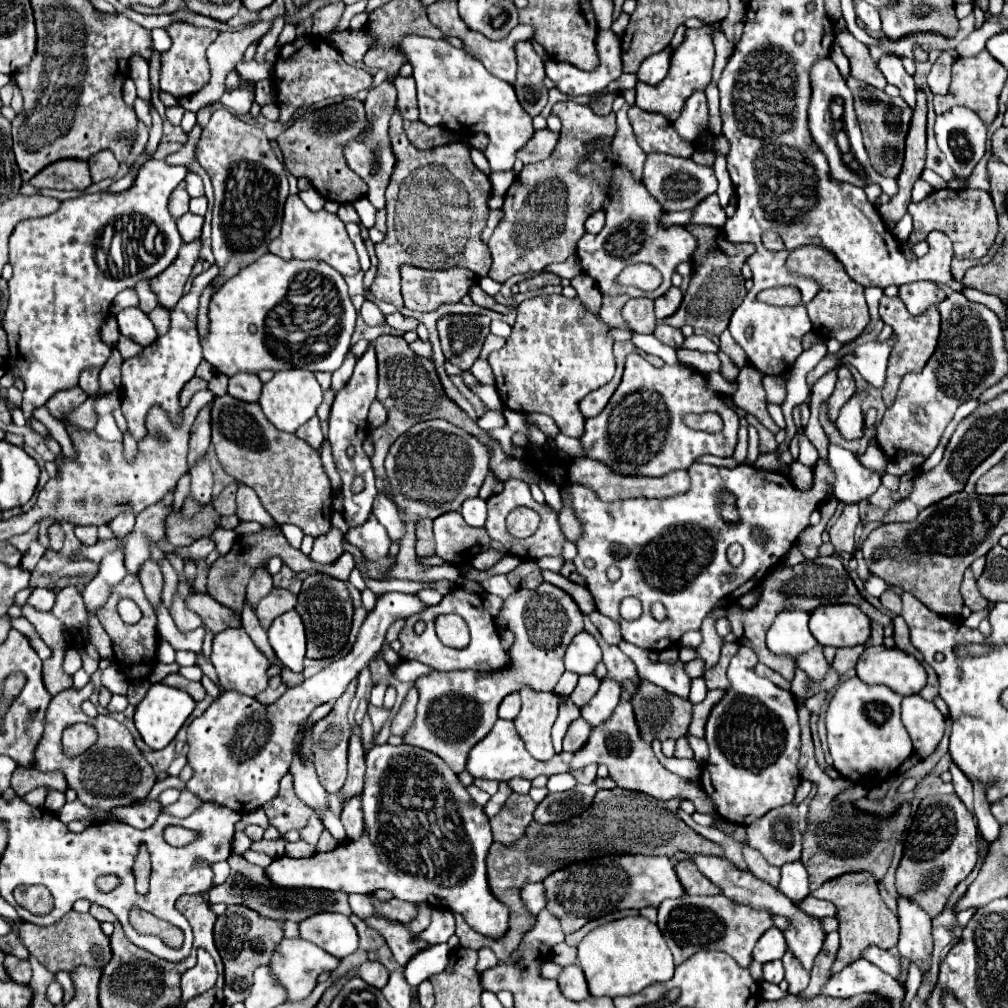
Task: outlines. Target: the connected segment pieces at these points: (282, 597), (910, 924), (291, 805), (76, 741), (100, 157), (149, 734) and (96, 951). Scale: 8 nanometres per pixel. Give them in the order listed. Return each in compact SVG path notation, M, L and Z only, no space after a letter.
M274 588L268 596L264 596L260 600L260 604L256 606L256 616L260 620L260 624L264 628L268 628L272 624L274 618L278 618L280 614L292 610L296 606L296 596L288 590L280 590L280 588Z
M900 898L898 908L912 908L900 914L900 940L898 950L900 956L910 956L914 964L918 964L922 978L930 970L932 956L932 924L924 910L918 904Z
M286 774L280 780L280 792L274 800L262 806L266 816L270 818L270 824L280 832L286 834L288 830L300 830L308 822L312 808L308 808L304 802L300 802L292 788L292 776Z
M74 724L64 730L62 748L66 756L74 758L74 756L84 754L96 740L98 740L96 730L90 724Z
M102 150L88 160L92 182L100 182L104 178L112 178L118 172L118 160L110 150Z
M152 684L144 696L144 700L136 706L136 714L134 714L134 724L138 728L138 732L142 734L142 740L152 748L152 750L162 750L166 748L174 736L178 734L178 730L182 728L182 724L186 722L186 718L192 714L196 702L192 700L192 696L188 696L186 692L166 686L166 684Z
M70 910L62 920L48 928L40 928L34 924L24 922L18 928L18 938L22 944L28 948L28 952L42 964L46 966L52 974L56 972L70 972L76 970L78 966L92 966L92 968L104 968L108 960L112 958L112 948L108 936L104 936L100 922L96 922L90 914L78 914Z

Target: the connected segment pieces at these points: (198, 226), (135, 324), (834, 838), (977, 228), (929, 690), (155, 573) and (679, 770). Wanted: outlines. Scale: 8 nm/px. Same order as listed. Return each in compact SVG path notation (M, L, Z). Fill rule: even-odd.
M184 214L182 218L176 220L178 224L178 230L180 230L180 236L184 242L192 242L196 238L200 238L200 230L202 230L202 222L204 218L202 216L196 216L196 214Z
M124 308L116 318L118 318L120 334L134 340L140 346L148 346L158 338L150 318L140 308Z
M806 706L798 708L798 716L800 716L800 730L802 730L798 770L802 778L818 786L818 794L810 800L810 810L808 810L808 820L806 820L808 826L802 838L804 868L808 870L808 876L810 876L810 890L820 888L826 880L832 880L840 874L860 872L860 870L870 872L876 880L882 880L882 876L886 874L890 866L894 846L898 838L902 836L906 820L910 816L910 802L904 802L892 816L886 816L886 818L858 810L852 804L834 806L834 798L846 788L852 788L852 780L848 778L832 780L824 774L824 770L818 766L814 758L814 746L812 746L812 736L810 736L810 712L806 710Z
M944 188L944 190L932 192L926 200L922 200L918 204L912 202L908 206L908 212L914 218L914 230L910 234L908 244L902 247L902 251L908 260L916 258L910 247L926 240L928 232L932 232L932 230L940 230L952 240L956 258L980 260L988 252L988 248L994 244L994 236L998 230L998 218L996 218L992 198L984 190L950 190L950 188Z
M924 664L924 668L926 668L926 674L928 674L928 684L920 690L920 696L926 698L926 700L934 700L938 696L938 676L928 664Z
M146 560L140 566L140 570L138 570L138 578L140 578L142 586L144 586L144 594L156 606L160 602L160 594L162 594L162 572L160 572L160 566L154 560Z
M654 740L651 746L656 758L660 760L660 764L662 764L668 772L674 772L674 774L678 774L678 776L682 776L682 778L694 778L694 776L700 776L702 766L700 766L696 760L676 760L676 758L668 758L668 756L664 756L660 748L659 740Z

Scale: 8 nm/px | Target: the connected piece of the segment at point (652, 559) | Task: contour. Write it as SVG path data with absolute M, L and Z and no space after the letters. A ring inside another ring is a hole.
M532 454L530 456L530 464L544 474L550 482L554 482L556 486L564 488L570 496L570 506L576 512L576 518L582 522L582 534L576 542L578 554L574 558L576 570L586 576L588 580L588 590L594 596L596 608L600 614L612 618L614 622L620 624L622 628L622 638L630 644L636 644L644 650L656 650L662 652L668 646L676 644L680 640L680 636L688 630L700 630L702 620L706 618L706 614L716 608L722 606L726 602L726 606L734 604L742 594L748 592L748 588L742 588L748 580L750 590L756 588L762 578L768 574L770 568L778 566L780 560L784 558L784 554L792 548L792 544L796 542L798 534L810 524L808 518L812 514L812 510L818 508L818 504L824 500L826 496L826 486L834 484L834 472L830 468L828 462L818 460L816 468L814 468L814 488L808 492L802 492L798 488L794 488L794 484L790 482L790 478L786 478L784 474L778 472L768 472L762 474L758 472L754 466L736 466L734 470L730 468L716 468L716 466L690 466L690 480L692 486L686 494L682 496L670 496L664 500L650 500L650 498L628 498L628 500L616 500L616 502L602 502L596 492L588 486L576 484L570 480L568 476L568 466L566 460L560 460L556 456L548 456L548 454ZM718 490L730 490L734 492L734 496L738 498L738 512L742 516L742 520L730 528L728 524L724 524L724 520L718 518ZM754 530L760 532L772 532L766 544L760 544L752 532ZM730 544L742 544L744 548L744 560L740 566L732 566L726 558L726 550ZM608 566L618 566L622 570L622 576L618 582L610 582L606 576ZM626 596L636 596L642 602L642 616L638 620L622 620L620 618L620 602ZM654 602L662 602L668 610L668 618L664 622L656 622L650 614L650 606Z

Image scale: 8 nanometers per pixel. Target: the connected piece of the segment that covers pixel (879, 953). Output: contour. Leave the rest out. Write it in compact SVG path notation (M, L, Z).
M868 948L866 954L864 954L866 960L874 962L878 968L882 968L886 974L894 976L894 978L900 978L900 972L902 972L902 966L900 966L900 956L894 956L886 950L880 950L880 948Z

